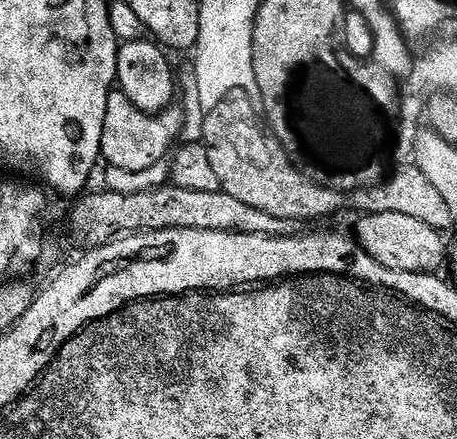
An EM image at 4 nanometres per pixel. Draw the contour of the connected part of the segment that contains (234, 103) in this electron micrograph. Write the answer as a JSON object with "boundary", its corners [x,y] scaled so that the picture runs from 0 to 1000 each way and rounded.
{"boundary":[[[527,210],[503,212],[495,228],[449,260],[451,287],[442,294],[440,319],[481,405],[486,437],[543,462],[543,472],[560,472],[560,481],[586,481],[586,490],[604,490],[604,499],[654,508],[744,483],[757,467],[759,442],[676,412],[591,298],[573,296],[547,276],[530,276],[521,257],[538,257],[547,248],[530,221]]]}

